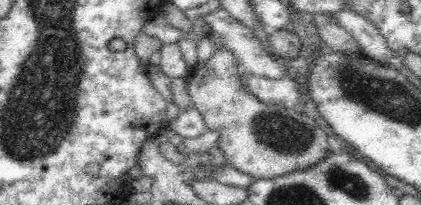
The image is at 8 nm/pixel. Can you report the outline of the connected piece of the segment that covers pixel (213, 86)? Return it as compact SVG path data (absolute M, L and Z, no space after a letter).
M219 45L205 62L198 61L183 76L192 107L203 117L208 130L217 132L216 147L227 157L230 167L263 179L305 170L321 162L330 149L324 129L304 112L261 102L245 85L244 74L235 54Z

